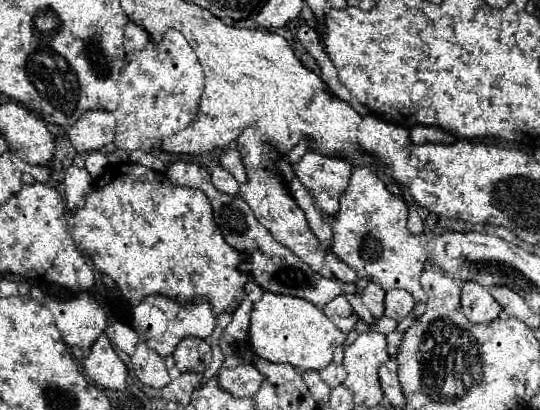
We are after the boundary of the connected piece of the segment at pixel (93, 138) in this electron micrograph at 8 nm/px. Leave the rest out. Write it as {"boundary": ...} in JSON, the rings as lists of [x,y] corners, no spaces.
{"boundary":[[[88,111],[66,131],[80,153],[92,153],[114,141],[116,119],[110,111]]]}

